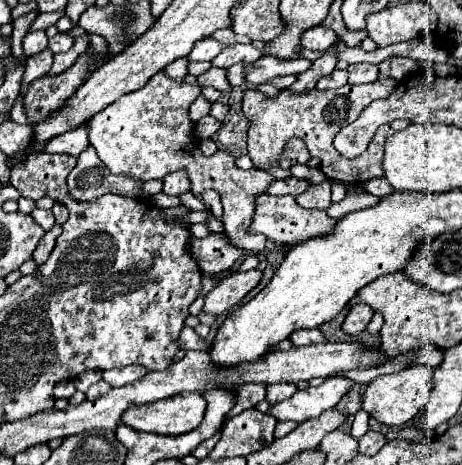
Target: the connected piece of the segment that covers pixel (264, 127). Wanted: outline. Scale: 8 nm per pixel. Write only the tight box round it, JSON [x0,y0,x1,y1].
[243,78,409,184]

